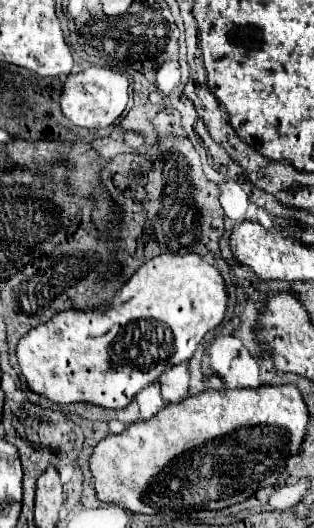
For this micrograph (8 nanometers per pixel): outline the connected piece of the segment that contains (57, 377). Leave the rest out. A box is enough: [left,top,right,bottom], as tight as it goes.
[16,254,228,410]

